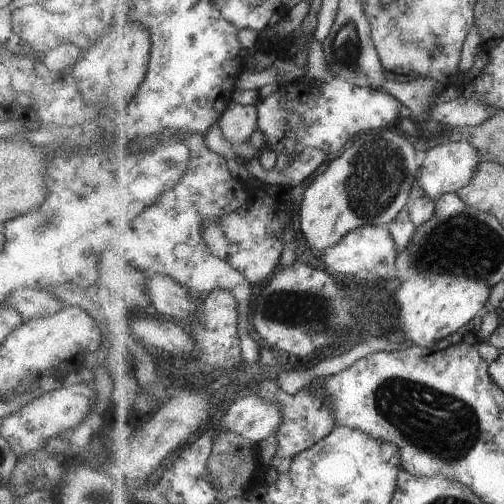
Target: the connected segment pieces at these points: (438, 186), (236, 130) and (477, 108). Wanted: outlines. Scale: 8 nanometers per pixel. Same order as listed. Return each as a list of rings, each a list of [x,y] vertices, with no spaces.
[[[450,141],[423,150],[421,168],[417,184],[421,185],[432,199],[439,199],[445,193],[457,193],[471,184],[480,164],[483,162],[476,146],[467,141]]]
[[[231,101],[228,108],[223,111],[219,126],[223,136],[233,146],[236,158],[258,158],[258,148],[250,143],[252,134],[258,132],[258,120],[259,113],[255,104],[245,106]]]
[[[471,94],[470,98],[457,96],[444,103],[434,102],[430,119],[443,123],[447,128],[476,127],[489,120],[496,110],[479,95]]]

